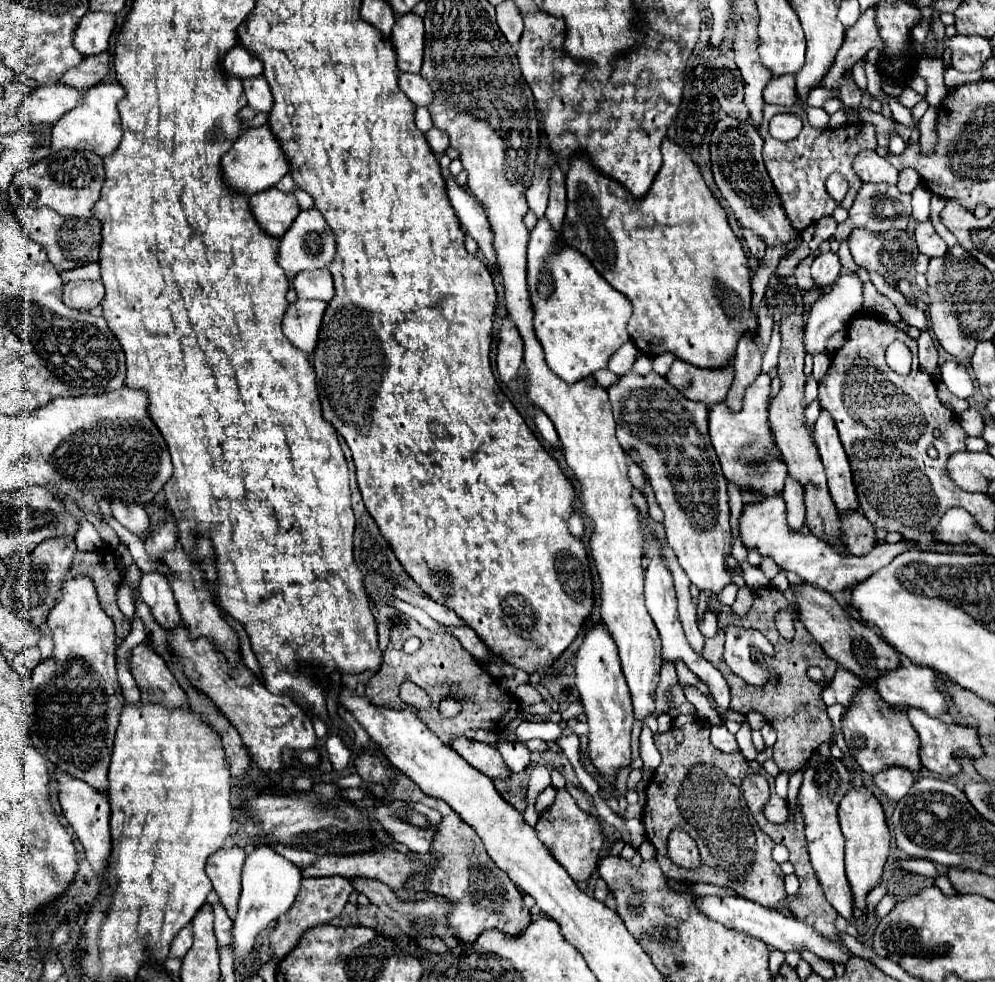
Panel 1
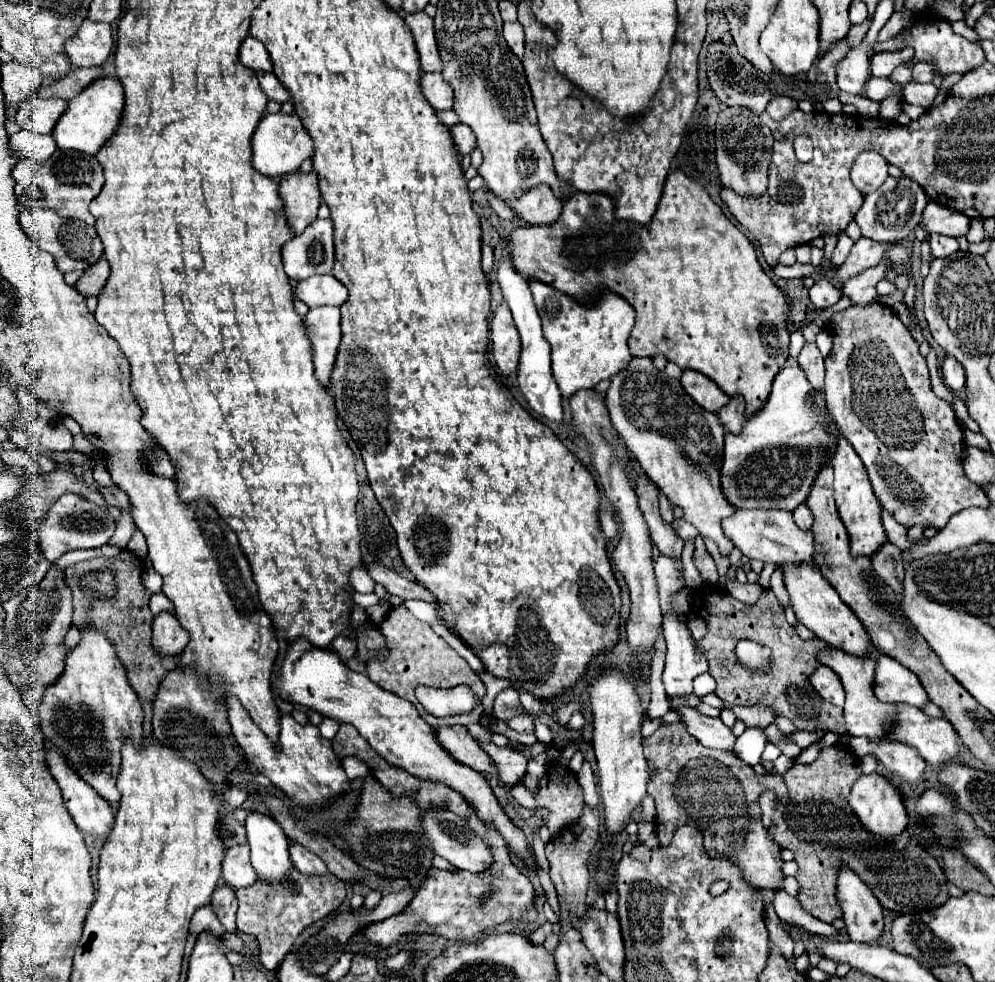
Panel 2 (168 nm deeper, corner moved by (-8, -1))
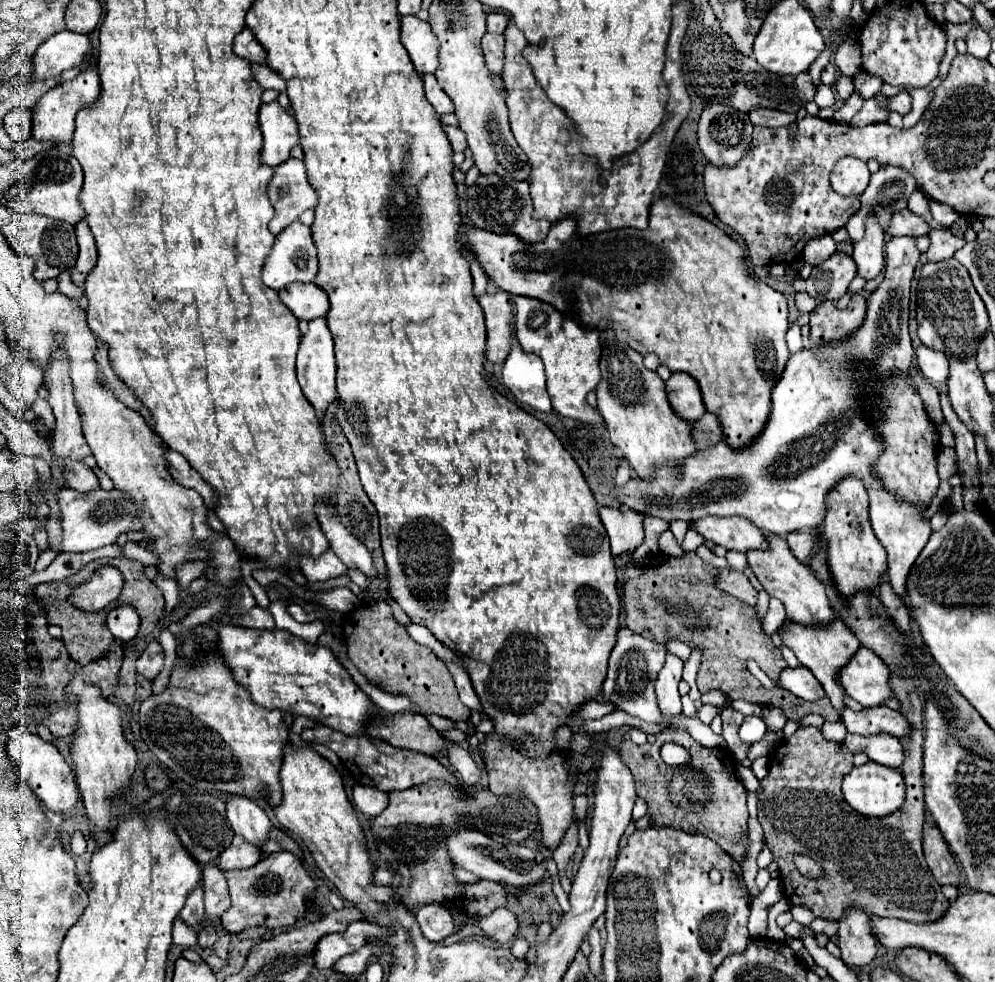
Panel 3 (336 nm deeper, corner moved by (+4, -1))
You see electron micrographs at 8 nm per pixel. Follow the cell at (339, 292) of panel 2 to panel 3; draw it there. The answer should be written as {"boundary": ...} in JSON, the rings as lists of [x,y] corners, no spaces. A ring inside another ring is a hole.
{"boundary":[[[290,284],[278,296],[298,320],[310,322],[312,318],[324,318],[328,312],[328,296],[316,284]]]}

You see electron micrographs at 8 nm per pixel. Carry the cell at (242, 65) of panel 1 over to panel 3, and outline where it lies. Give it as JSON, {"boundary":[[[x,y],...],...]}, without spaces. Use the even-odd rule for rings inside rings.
{"boundary":[[[244,28],[236,36],[236,40],[234,40],[234,52],[236,52],[236,56],[246,58],[250,62],[258,62],[258,64],[264,64],[266,62],[264,48],[260,46],[260,42],[256,42],[256,36],[248,28]]]}

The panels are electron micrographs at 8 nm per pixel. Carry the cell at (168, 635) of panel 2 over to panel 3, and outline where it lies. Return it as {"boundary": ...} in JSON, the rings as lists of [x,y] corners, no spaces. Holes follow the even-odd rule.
{"boundary":[[[152,638],[146,646],[146,650],[140,652],[138,660],[136,660],[136,672],[146,678],[146,680],[154,680],[160,670],[162,670],[162,664],[164,664],[164,652],[162,652],[162,646],[158,644],[156,638]]]}

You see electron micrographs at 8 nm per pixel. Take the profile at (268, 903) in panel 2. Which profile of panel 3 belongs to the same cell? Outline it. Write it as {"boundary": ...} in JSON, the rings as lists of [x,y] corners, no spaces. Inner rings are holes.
{"boundary":[[[286,850],[268,854],[252,868],[232,870],[226,874],[226,878],[232,904],[220,916],[220,922],[230,932],[240,932],[248,926],[290,928],[306,914],[308,898],[316,896],[316,884],[304,870],[300,858]]]}

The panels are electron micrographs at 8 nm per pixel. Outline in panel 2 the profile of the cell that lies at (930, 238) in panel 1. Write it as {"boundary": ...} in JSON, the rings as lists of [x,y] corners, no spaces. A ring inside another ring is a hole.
{"boundary":[[[932,234],[928,238],[928,244],[932,248],[932,256],[934,258],[944,258],[950,256],[958,250],[958,240],[952,236],[942,236],[942,234]]]}

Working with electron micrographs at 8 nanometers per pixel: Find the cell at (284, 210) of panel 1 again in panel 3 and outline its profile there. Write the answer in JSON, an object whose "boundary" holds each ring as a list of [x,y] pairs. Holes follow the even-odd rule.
{"boundary":[[[288,158],[276,168],[268,184],[268,198],[276,210],[272,222],[268,224],[272,234],[282,232],[304,210],[314,208],[318,204],[318,196],[308,184],[302,160]]]}

